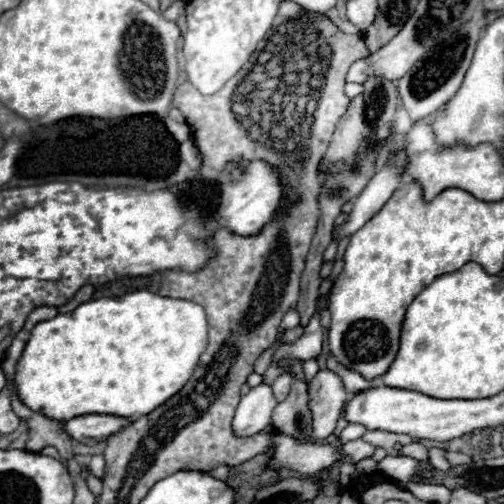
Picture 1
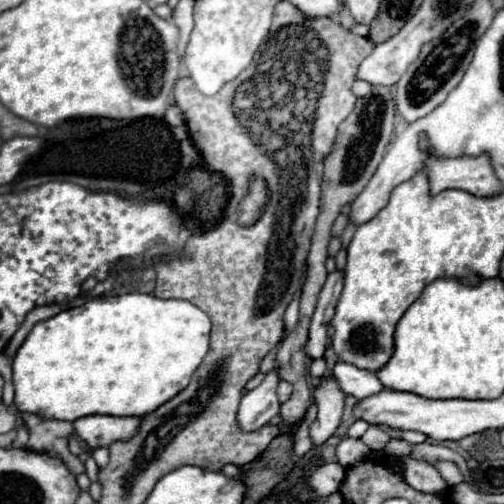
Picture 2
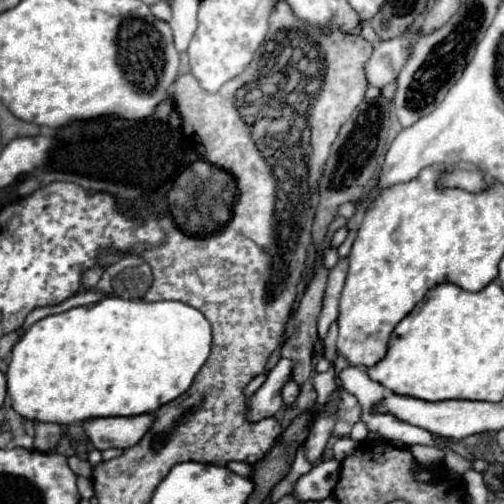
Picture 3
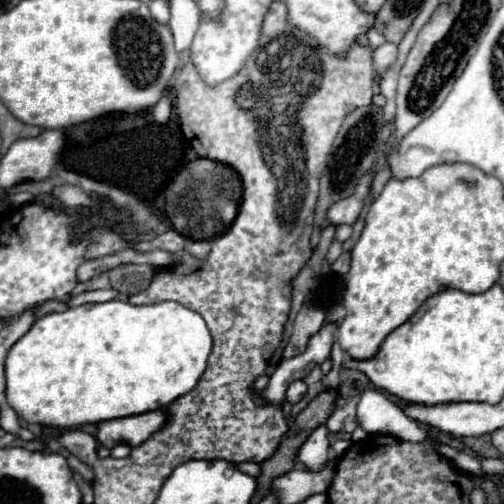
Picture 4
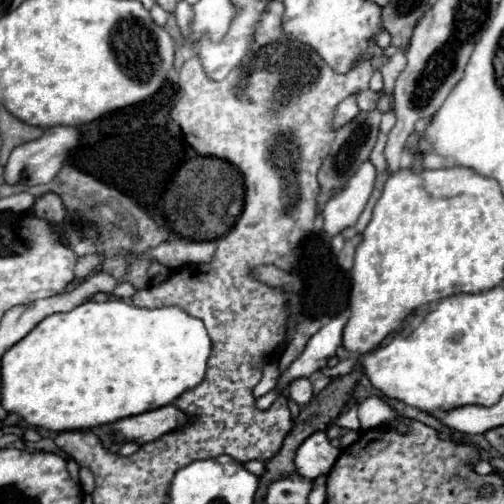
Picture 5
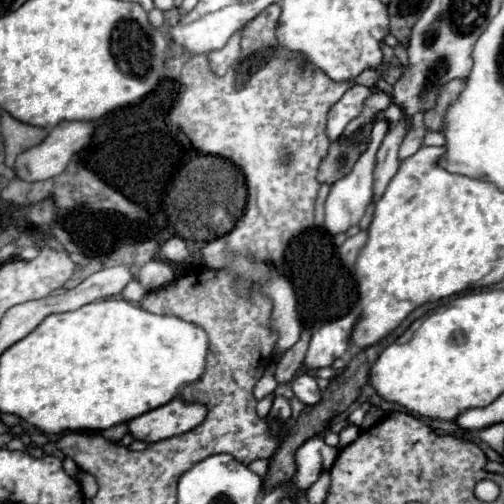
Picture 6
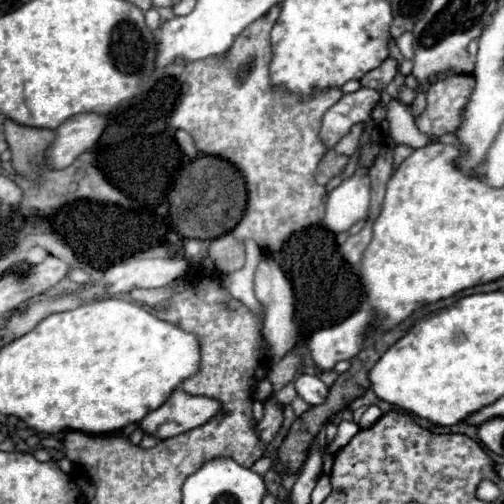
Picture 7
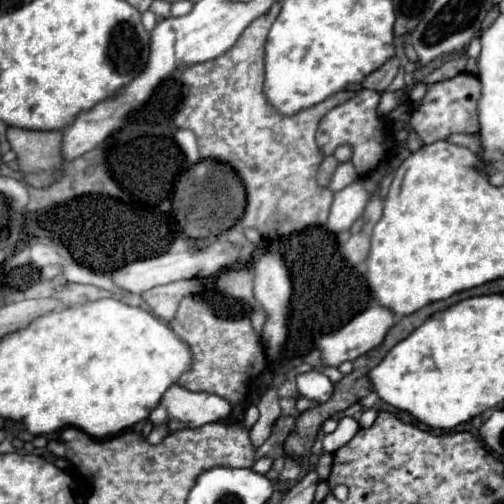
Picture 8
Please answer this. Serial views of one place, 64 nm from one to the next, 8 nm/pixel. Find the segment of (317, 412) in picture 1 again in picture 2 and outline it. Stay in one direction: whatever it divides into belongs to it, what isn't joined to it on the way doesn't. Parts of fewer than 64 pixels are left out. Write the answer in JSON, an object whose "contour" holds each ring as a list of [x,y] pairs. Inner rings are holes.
{"contour":[[[322,376],[322,382],[314,386],[314,402],[318,406],[318,416],[310,426],[310,438],[314,444],[324,444],[338,428],[346,394],[340,390],[334,376]]]}

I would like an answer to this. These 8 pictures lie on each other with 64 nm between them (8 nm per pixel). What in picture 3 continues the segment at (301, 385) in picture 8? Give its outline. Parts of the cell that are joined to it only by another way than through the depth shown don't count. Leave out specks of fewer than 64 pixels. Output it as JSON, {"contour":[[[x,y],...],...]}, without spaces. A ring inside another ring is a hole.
{"contour":[[[288,380],[284,386],[282,386],[282,400],[286,406],[290,406],[300,394],[300,388],[296,388],[296,384],[292,384],[292,380]]]}

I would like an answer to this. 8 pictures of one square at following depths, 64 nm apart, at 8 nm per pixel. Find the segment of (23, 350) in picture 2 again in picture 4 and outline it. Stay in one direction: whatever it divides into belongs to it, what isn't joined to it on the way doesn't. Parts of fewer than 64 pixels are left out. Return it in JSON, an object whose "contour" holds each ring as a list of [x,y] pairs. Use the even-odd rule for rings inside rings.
{"contour":[[[110,300],[110,302],[102,302],[102,304],[84,304],[78,308],[68,308],[64,312],[52,312],[52,314],[38,318],[32,324],[32,328],[10,348],[8,358],[6,358],[6,398],[8,398],[8,404],[14,408],[14,412],[20,418],[24,418],[26,422],[40,424],[40,426],[56,426],[56,428],[74,428],[74,426],[82,426],[82,424],[98,424],[98,422],[114,420],[114,418],[122,418],[122,416],[144,414],[144,412],[160,410],[160,408],[168,406],[172,400],[176,400],[178,396],[190,392],[198,384],[200,376],[204,374],[210,350],[212,350],[212,336],[210,336],[210,330],[206,326],[204,318],[198,312],[186,308],[178,302],[158,302],[158,304],[148,304],[148,306],[134,306],[124,300]]]}

